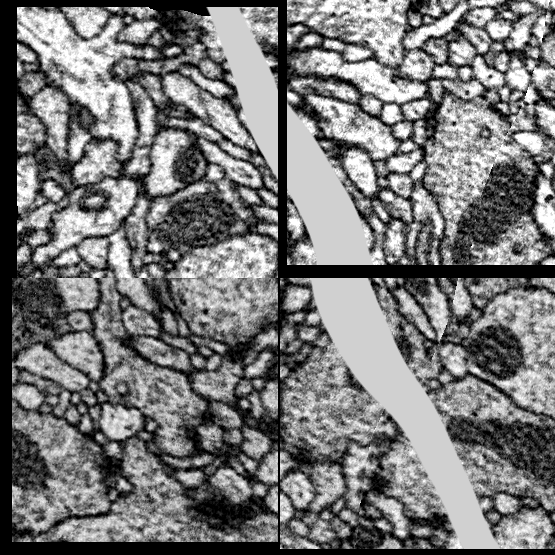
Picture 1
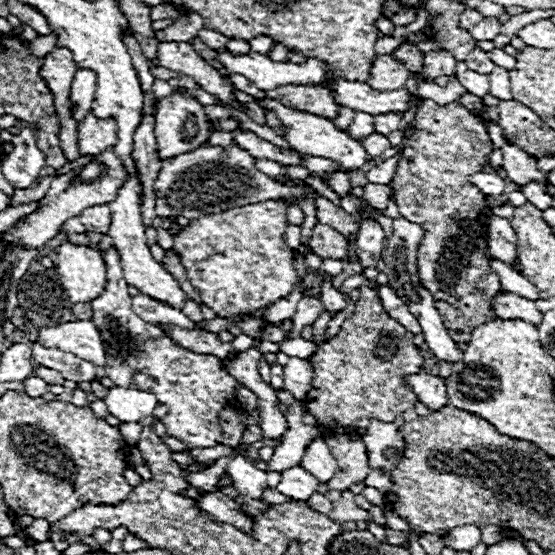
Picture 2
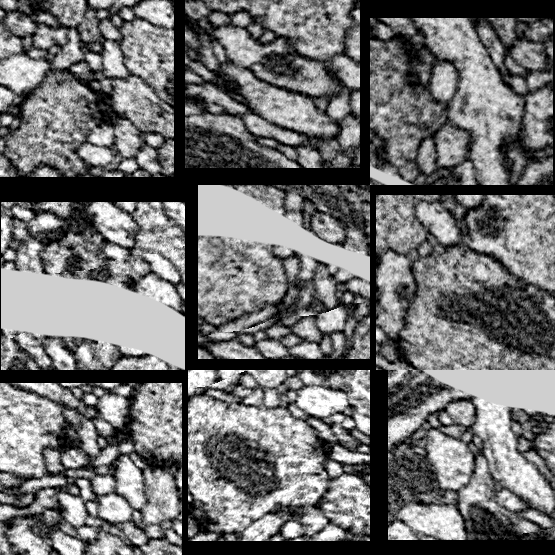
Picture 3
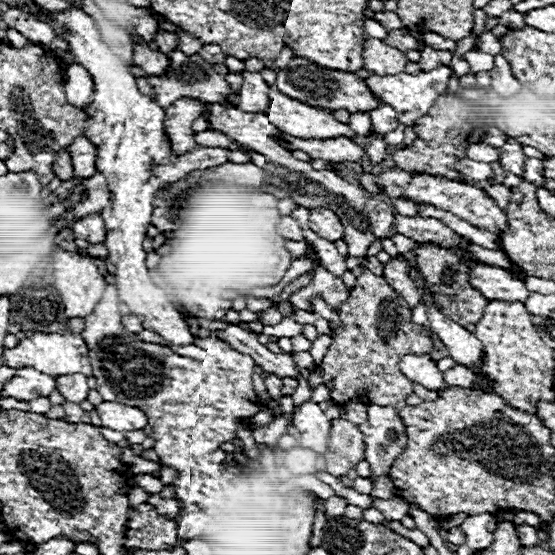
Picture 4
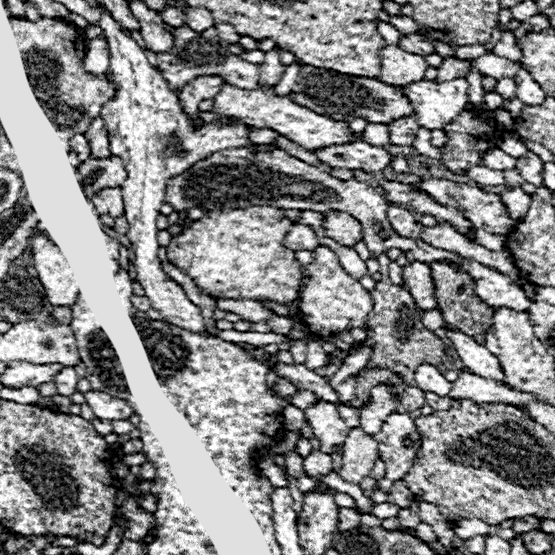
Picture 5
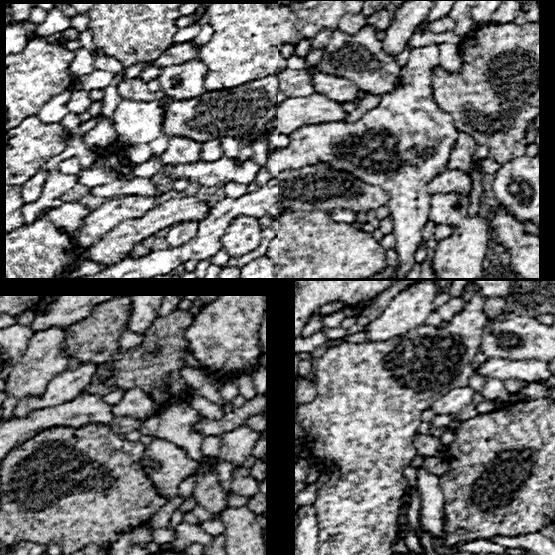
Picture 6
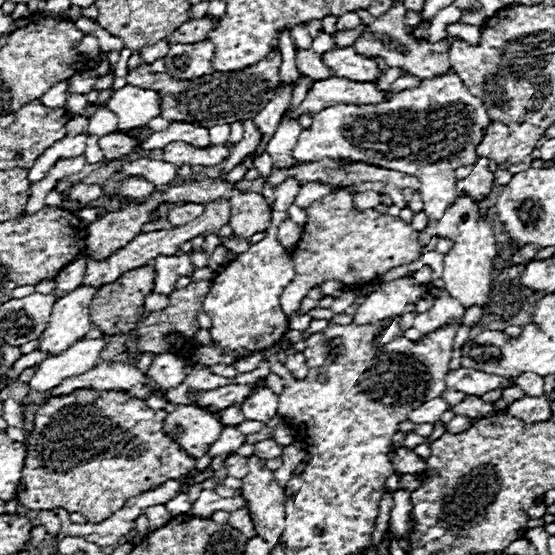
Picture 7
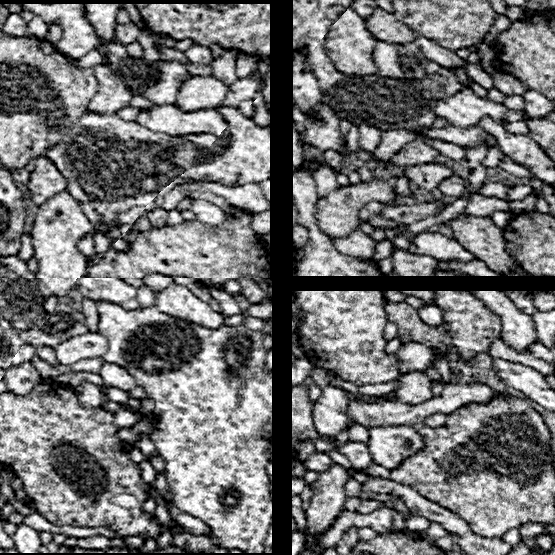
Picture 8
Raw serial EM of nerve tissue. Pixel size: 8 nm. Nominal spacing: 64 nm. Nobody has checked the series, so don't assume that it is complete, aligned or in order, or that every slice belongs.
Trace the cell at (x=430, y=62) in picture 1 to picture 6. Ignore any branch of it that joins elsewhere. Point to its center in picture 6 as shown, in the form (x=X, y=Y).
(x=187, y=81)

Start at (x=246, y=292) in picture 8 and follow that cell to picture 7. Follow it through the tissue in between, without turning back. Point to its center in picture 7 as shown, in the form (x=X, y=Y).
(x=311, y=301)

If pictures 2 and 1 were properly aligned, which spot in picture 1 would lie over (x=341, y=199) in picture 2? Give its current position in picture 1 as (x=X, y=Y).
(x=367, y=190)

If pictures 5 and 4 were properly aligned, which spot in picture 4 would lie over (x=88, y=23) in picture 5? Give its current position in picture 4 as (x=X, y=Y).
(x=72, y=45)

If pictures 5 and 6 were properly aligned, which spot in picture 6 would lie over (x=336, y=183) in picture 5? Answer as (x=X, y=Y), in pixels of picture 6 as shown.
(x=246, y=196)

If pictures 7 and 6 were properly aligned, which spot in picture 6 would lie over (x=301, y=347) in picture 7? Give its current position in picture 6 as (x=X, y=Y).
(x=308, y=366)

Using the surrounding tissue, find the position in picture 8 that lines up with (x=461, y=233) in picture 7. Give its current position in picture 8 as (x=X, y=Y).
(x=64, y=233)

